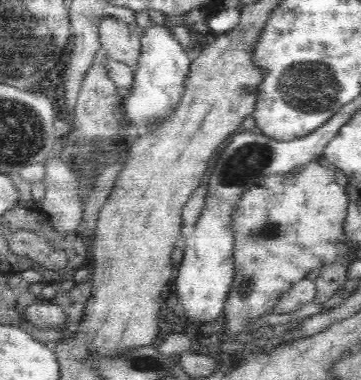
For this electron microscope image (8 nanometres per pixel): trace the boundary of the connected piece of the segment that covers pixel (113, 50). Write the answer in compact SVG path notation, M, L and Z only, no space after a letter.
M104 17L99 25L100 48L110 59L135 68L141 54L141 33L115 17Z

